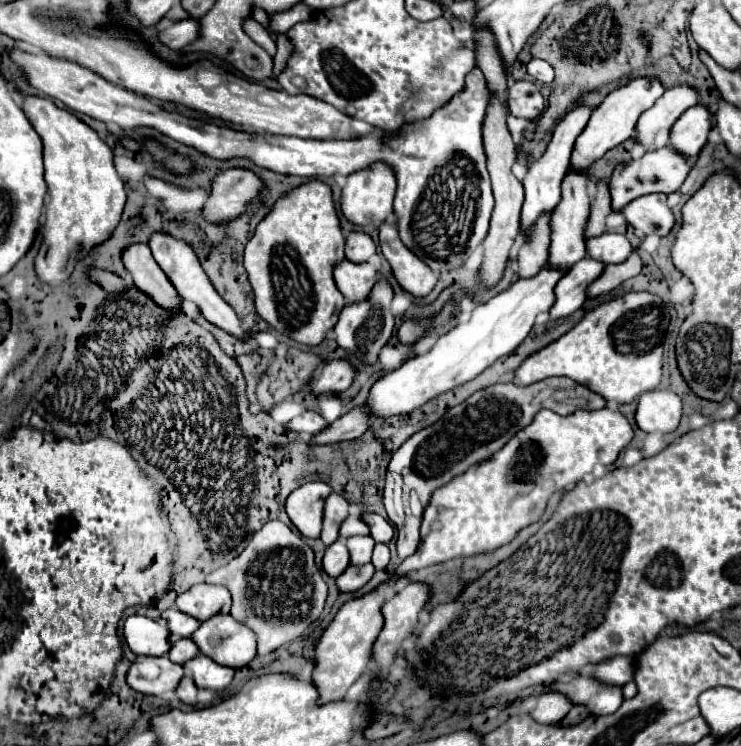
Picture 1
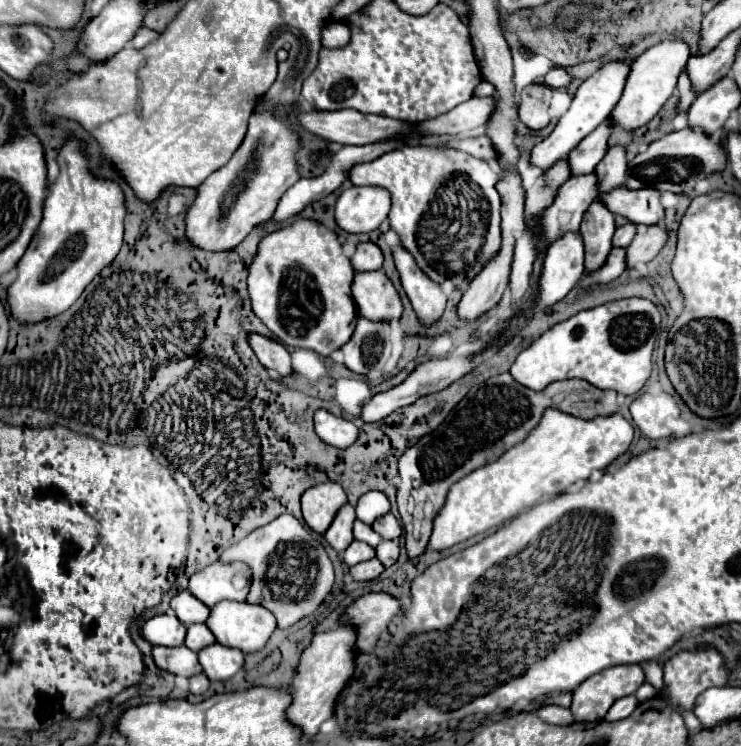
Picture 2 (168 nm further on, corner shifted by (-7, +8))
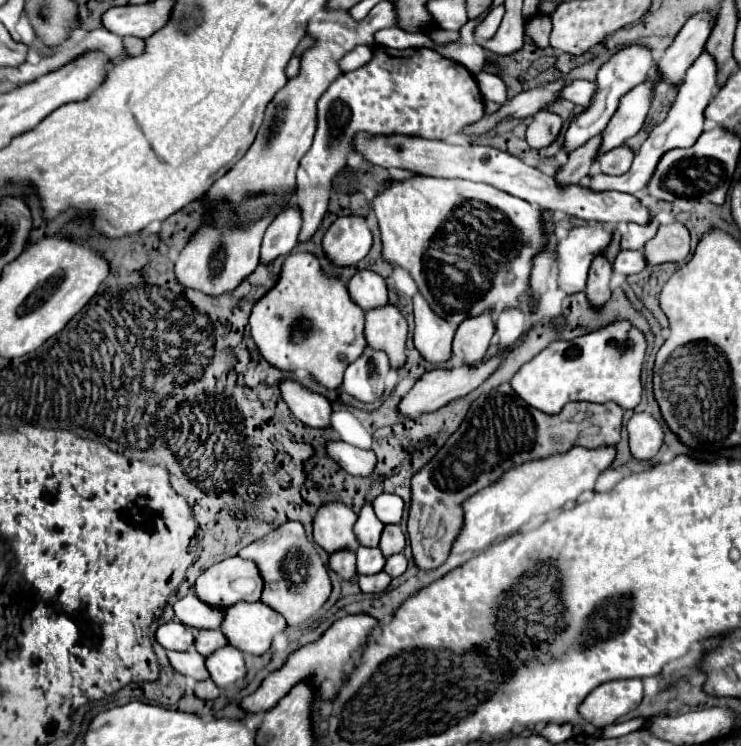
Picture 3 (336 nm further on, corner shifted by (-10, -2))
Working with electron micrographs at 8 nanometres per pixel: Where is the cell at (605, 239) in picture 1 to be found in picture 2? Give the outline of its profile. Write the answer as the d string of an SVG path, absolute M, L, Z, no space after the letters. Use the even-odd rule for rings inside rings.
M628 222L628 224L624 224L624 226L620 226L620 228L616 228L616 234L614 234L614 246L628 246L630 242L632 242L632 238L634 238L634 234L636 234L636 224L634 222Z

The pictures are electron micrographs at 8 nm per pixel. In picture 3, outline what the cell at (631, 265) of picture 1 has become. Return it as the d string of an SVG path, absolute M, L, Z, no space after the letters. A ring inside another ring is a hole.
M679 222L659 226L655 238L651 238L643 248L647 266L657 266L663 262L681 262L685 260L687 254L689 254L689 232Z

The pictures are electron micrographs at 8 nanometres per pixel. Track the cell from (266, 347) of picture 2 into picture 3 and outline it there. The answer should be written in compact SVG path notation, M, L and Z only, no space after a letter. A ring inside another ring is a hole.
M283 378L279 384L281 396L291 408L291 412L305 424L313 428L325 428L329 426L329 416L331 416L331 402L321 396L319 392L313 392L293 378Z

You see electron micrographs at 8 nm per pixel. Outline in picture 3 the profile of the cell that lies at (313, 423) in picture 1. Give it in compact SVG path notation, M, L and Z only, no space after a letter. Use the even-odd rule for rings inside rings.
M329 440L327 442L327 454L349 474L355 476L367 476L375 468L375 454L371 450L363 450L357 446L351 446L343 440Z

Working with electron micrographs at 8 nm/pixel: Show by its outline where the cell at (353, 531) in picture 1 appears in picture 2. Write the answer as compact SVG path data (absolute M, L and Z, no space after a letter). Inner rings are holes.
M378 490L366 492L358 500L358 506L356 506L356 516L360 520L364 520L366 524L372 524L376 518L380 518L388 512L390 512L390 500L384 492L378 492Z

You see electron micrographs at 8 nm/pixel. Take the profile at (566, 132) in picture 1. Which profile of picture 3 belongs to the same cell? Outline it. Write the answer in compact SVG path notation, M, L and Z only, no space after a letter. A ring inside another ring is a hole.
M633 44L633 46L625 46L623 50L619 50L617 54L613 54L611 60L605 62L599 68L599 74L597 74L597 90L595 90L589 106L571 120L571 124L569 124L567 132L565 132L563 150L569 154L575 148L583 146L595 134L601 134L605 130L607 122L611 120L611 116L615 114L615 110L617 110L619 100L623 98L623 94L627 94L629 90L633 90L635 86L639 86L641 82L645 82L647 76L649 76L649 72L651 72L651 66L653 66L653 56L651 56L651 50L645 48L645 46Z

